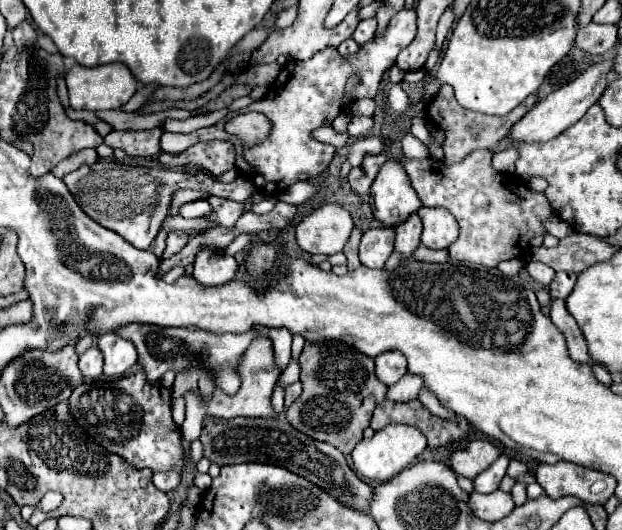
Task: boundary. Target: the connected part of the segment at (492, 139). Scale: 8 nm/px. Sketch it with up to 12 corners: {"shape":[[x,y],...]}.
{"shape":[[445,84],[429,124],[445,128],[445,162],[489,150],[537,102],[531,94],[505,116],[465,110]]}

